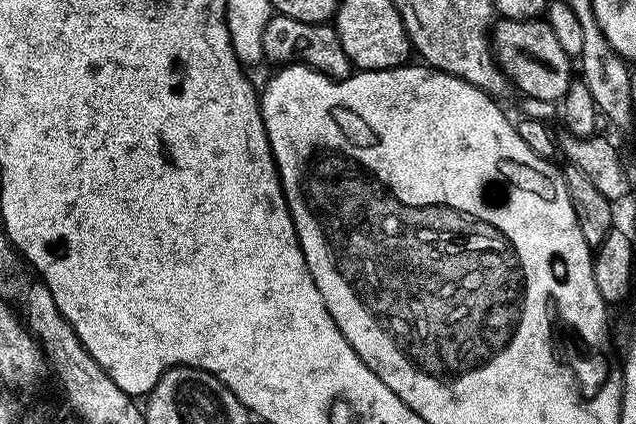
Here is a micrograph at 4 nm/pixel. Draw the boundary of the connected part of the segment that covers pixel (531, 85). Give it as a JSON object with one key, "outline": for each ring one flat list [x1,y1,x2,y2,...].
{"outline":[[510,17,497,19,491,30,491,48,497,66,518,89,518,94,531,99,551,99,560,102,575,79,574,62,557,42,555,31,551,31,544,19,516,21]]}

